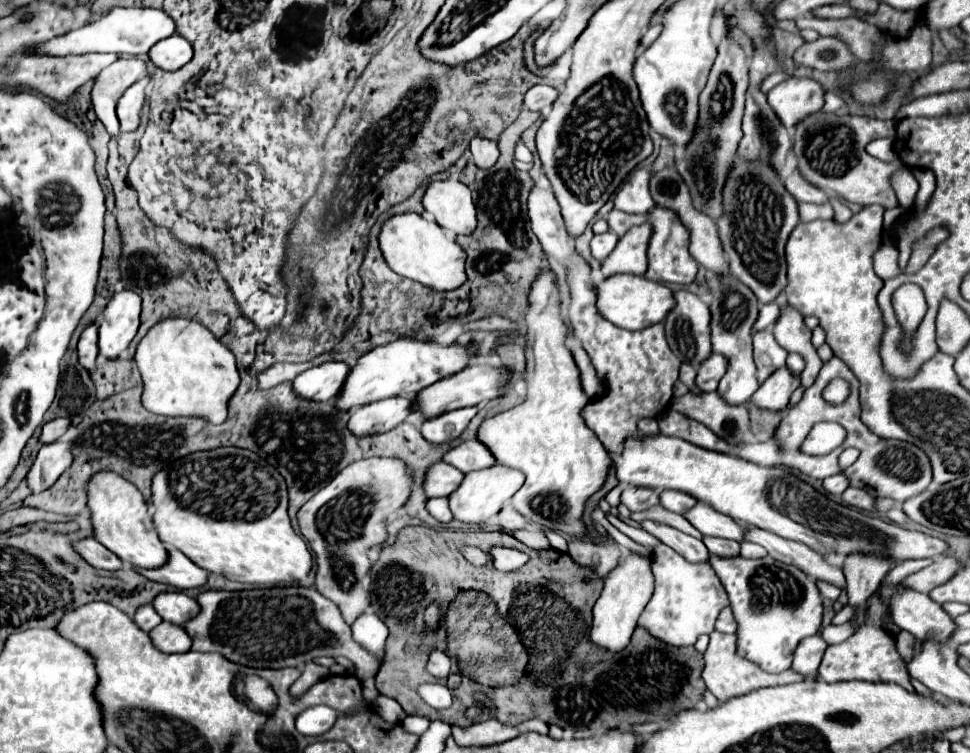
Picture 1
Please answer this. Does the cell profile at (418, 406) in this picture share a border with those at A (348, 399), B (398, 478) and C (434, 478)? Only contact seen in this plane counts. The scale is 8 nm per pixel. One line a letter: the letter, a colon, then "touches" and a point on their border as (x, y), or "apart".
A: touches (438, 380)
B: apart
C: apart

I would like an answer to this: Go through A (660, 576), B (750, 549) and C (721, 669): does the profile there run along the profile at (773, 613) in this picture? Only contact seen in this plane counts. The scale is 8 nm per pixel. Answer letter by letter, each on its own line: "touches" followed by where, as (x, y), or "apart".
A: touches (720, 581)
B: touches (752, 558)
C: touches (754, 663)

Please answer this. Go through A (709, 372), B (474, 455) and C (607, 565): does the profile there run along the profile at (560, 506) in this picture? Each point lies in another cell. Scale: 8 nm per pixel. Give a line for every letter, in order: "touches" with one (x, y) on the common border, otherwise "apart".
A: apart
B: touches (490, 449)
C: touches (579, 539)

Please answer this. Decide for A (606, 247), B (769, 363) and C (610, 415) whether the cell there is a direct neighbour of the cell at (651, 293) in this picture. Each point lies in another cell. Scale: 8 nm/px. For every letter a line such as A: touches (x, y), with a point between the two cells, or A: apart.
A: apart
B: apart
C: touches (611, 321)

